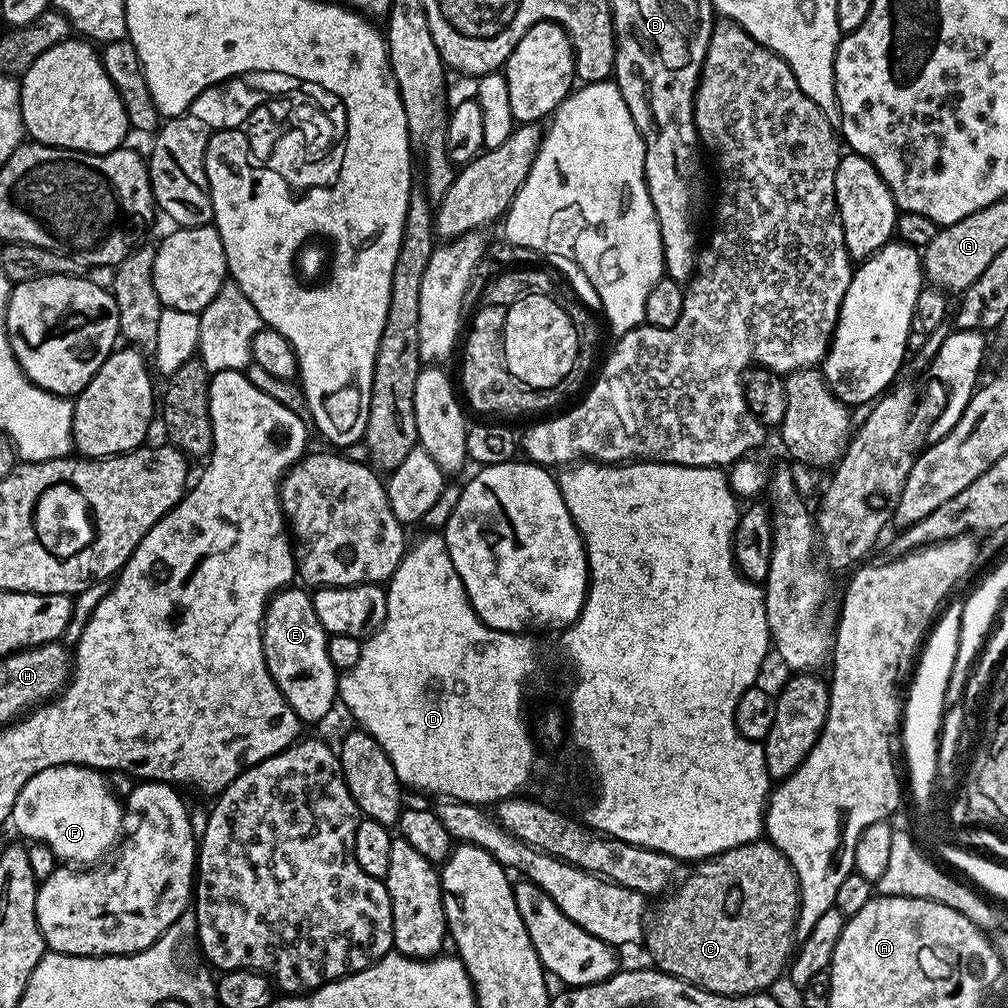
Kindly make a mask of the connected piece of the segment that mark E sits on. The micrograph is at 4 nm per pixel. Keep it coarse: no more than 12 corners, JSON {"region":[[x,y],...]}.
{"region":[[303,587],[264,612],[270,678],[305,725],[338,704],[328,631]]}

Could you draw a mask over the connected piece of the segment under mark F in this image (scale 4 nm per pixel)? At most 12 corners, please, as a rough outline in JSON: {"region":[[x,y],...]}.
{"region":[[84,765],[22,786],[10,822],[74,866],[119,843],[123,803]]}

